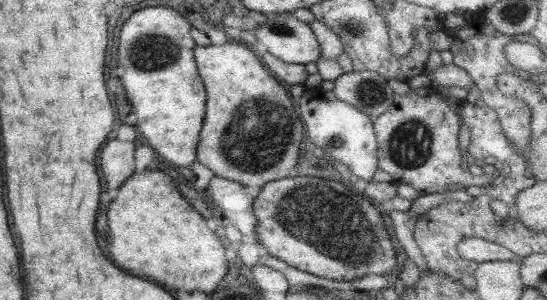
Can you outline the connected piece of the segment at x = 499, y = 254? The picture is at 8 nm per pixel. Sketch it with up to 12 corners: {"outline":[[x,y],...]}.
{"outline":[[479,237],[456,245],[461,258],[477,263],[521,262],[523,257]]}

